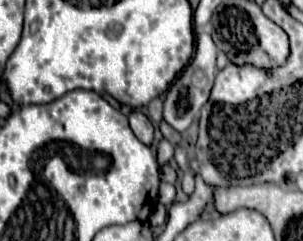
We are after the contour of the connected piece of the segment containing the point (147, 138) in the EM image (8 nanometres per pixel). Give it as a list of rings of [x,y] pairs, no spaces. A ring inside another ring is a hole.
[[[133,110],[133,112],[129,114],[129,124],[131,124],[131,130],[135,132],[135,136],[137,136],[141,142],[151,144],[151,140],[153,140],[153,124],[151,124],[151,120],[149,120],[143,112]]]

